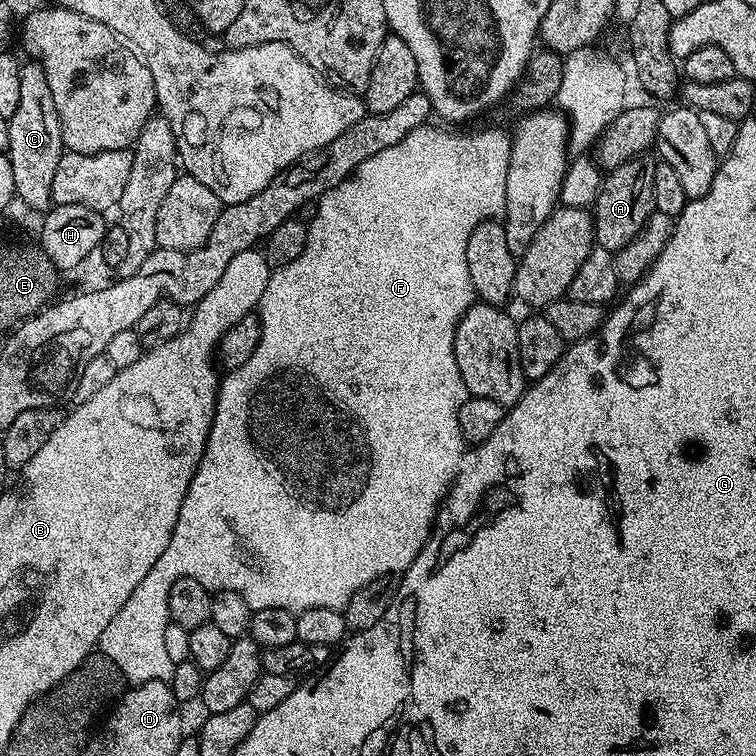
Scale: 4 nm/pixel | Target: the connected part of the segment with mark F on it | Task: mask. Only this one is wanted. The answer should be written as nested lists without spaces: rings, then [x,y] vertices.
[[[425,126],[418,130],[410,130],[410,134],[406,134],[406,138],[402,138],[402,142],[394,142],[394,146],[389,146],[386,150],[374,154],[374,158],[366,158],[366,162],[362,162],[356,167],[352,175],[348,176],[338,186],[334,186],[334,190],[330,190],[327,194],[320,197],[319,200],[315,201],[316,217],[307,221],[306,250],[302,250],[302,254],[298,254],[298,258],[294,258],[294,262],[275,269],[267,277],[264,293],[258,305],[262,338],[258,342],[254,354],[250,354],[250,358],[246,358],[246,362],[242,366],[231,369],[227,373],[228,377],[225,375],[221,379],[220,391],[216,393],[216,413],[210,426],[206,450],[202,454],[200,465],[197,466],[194,478],[190,482],[190,490],[186,490],[186,498],[182,502],[182,510],[178,510],[178,522],[174,526],[174,534],[170,538],[170,546],[166,546],[166,550],[162,550],[162,558],[158,558],[158,562],[154,562],[154,566],[150,566],[150,574],[146,574],[146,578],[142,578],[142,582],[138,582],[138,586],[134,586],[134,594],[130,594],[130,598],[126,598],[126,606],[122,606],[122,610],[118,610],[118,614],[114,614],[114,619],[110,621],[110,626],[106,626],[106,630],[102,630],[102,638],[98,645],[99,651],[103,652],[106,658],[110,658],[110,662],[114,662],[114,666],[118,666],[118,670],[122,670],[125,681],[129,685],[135,686],[145,684],[146,682],[154,682],[155,680],[170,681],[172,678],[174,665],[166,654],[164,635],[166,634],[166,626],[170,623],[168,618],[170,586],[178,578],[194,578],[194,582],[202,582],[202,586],[206,586],[213,593],[221,590],[234,590],[238,594],[242,594],[242,598],[246,598],[246,606],[250,606],[254,610],[277,608],[278,610],[290,610],[297,613],[302,610],[310,610],[311,608],[343,609],[344,605],[350,602],[350,598],[354,598],[354,594],[358,594],[366,587],[375,585],[377,583],[375,580],[380,580],[383,576],[394,575],[393,577],[395,577],[397,574],[402,574],[412,565],[414,558],[418,558],[418,554],[423,550],[424,543],[432,532],[432,525],[436,523],[436,513],[439,512],[440,505],[443,504],[445,496],[448,495],[448,488],[452,485],[456,471],[460,468],[460,458],[466,451],[466,445],[458,426],[458,410],[468,396],[468,391],[462,382],[462,374],[458,374],[458,362],[454,358],[454,334],[456,333],[456,327],[460,321],[460,316],[466,314],[466,310],[474,302],[470,270],[466,270],[466,242],[473,230],[483,220],[499,217],[503,213],[506,206],[506,174],[508,173],[510,154],[512,153],[512,138],[507,131],[504,133],[499,132],[496,128],[488,128],[485,132],[470,132],[466,136],[459,136],[456,132],[443,132],[440,128],[432,127]]]

